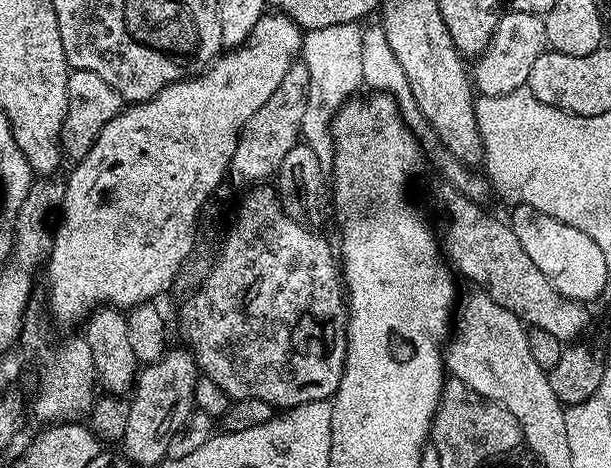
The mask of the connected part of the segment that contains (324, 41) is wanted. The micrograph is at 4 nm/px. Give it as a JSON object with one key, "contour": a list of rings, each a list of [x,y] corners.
{"contour":[[[357,23],[338,24],[335,27],[308,30],[303,36],[301,61],[309,71],[305,115],[302,116],[300,136],[304,144],[315,152],[325,173],[332,172],[335,165],[335,140],[331,123],[336,110],[356,94],[364,82],[362,57],[362,26]]]}

